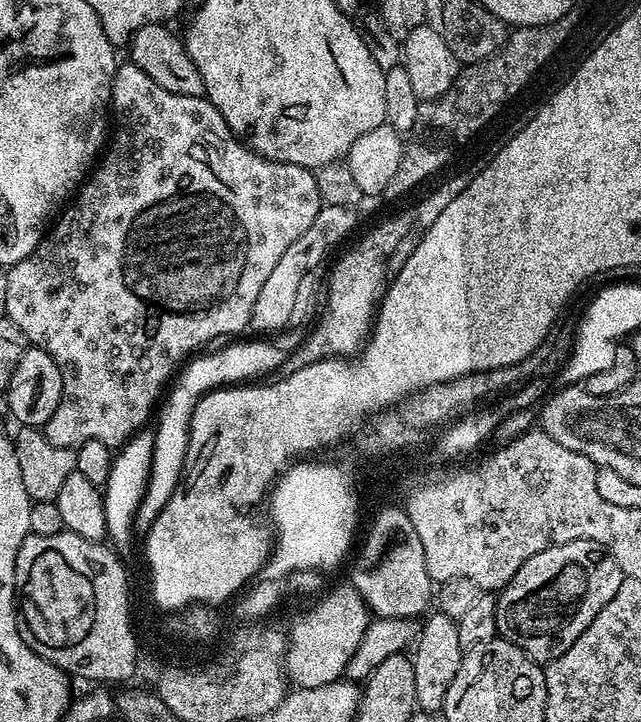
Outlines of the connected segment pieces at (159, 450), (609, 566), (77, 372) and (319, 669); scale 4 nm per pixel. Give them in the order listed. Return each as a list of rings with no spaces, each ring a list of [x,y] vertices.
[[[207,354],[200,355],[189,359],[183,365],[182,371],[175,377],[174,383],[171,385],[171,388],[173,387],[172,393],[170,393],[171,388],[167,393],[167,396],[169,395],[168,401],[166,401],[167,396],[163,401],[163,404],[165,403],[164,413],[160,416],[160,425],[155,425],[154,428],[156,445],[153,450],[152,473],[148,488],[145,490],[144,500],[136,512],[134,532],[137,537],[147,537],[149,530],[152,529],[158,518],[158,514],[162,514],[166,502],[174,494],[176,483],[180,481],[180,471],[184,469],[184,459],[190,442],[188,423],[192,420],[192,415],[198,410],[198,402],[202,402],[202,398],[206,398],[206,394],[210,394],[210,384],[212,384],[212,359]]]
[[[575,540],[565,544],[553,544],[552,547],[534,554],[514,574],[514,578],[505,588],[499,589],[496,596],[496,630],[501,640],[514,642],[527,656],[537,662],[553,660],[562,655],[598,618],[598,610],[618,594],[618,586],[625,580],[624,571],[614,562],[614,558],[601,545],[593,540]]]
[[[131,62],[117,63],[112,79],[110,139],[98,163],[93,167],[90,178],[85,179],[82,187],[75,193],[71,203],[55,217],[56,225],[47,229],[46,238],[41,240],[25,260],[11,265],[3,277],[6,282],[6,316],[22,330],[29,345],[44,348],[46,354],[50,354],[50,358],[58,362],[58,370],[62,370],[62,402],[58,402],[58,410],[54,410],[54,414],[50,414],[50,418],[44,423],[44,437],[54,446],[74,449],[80,448],[86,442],[102,442],[107,448],[116,450],[127,443],[149,423],[147,420],[152,416],[156,399],[158,404],[177,369],[193,353],[200,350],[195,348],[200,348],[219,336],[232,336],[235,332],[248,328],[250,310],[254,308],[258,290],[262,290],[262,282],[266,282],[278,258],[286,254],[288,247],[298,238],[302,238],[306,230],[310,230],[310,222],[318,218],[320,207],[322,201],[313,169],[262,158],[233,136],[222,114],[218,114],[218,110],[204,96],[170,94],[170,90],[162,90],[162,86],[158,86],[154,78],[149,78],[142,70],[138,70],[138,66]]]
[[[351,586],[326,593],[317,604],[298,613],[286,628],[288,650],[284,653],[284,670],[287,679],[301,688],[326,686],[341,679],[350,654],[358,650],[358,642],[362,642],[362,634],[366,634],[369,619],[368,605]]]

